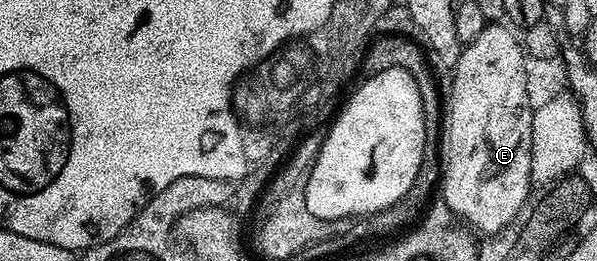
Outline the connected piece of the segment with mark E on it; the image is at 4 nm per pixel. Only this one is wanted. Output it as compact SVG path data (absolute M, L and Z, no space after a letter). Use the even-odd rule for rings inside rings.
M487 24L475 40L464 43L459 64L453 70L453 84L448 91L449 111L445 114L445 131L441 134L441 198L478 235L497 234L507 229L517 217L520 219L531 187L529 141L534 107L529 101L525 75L527 55L522 39L518 35L516 38L512 32L505 24Z

